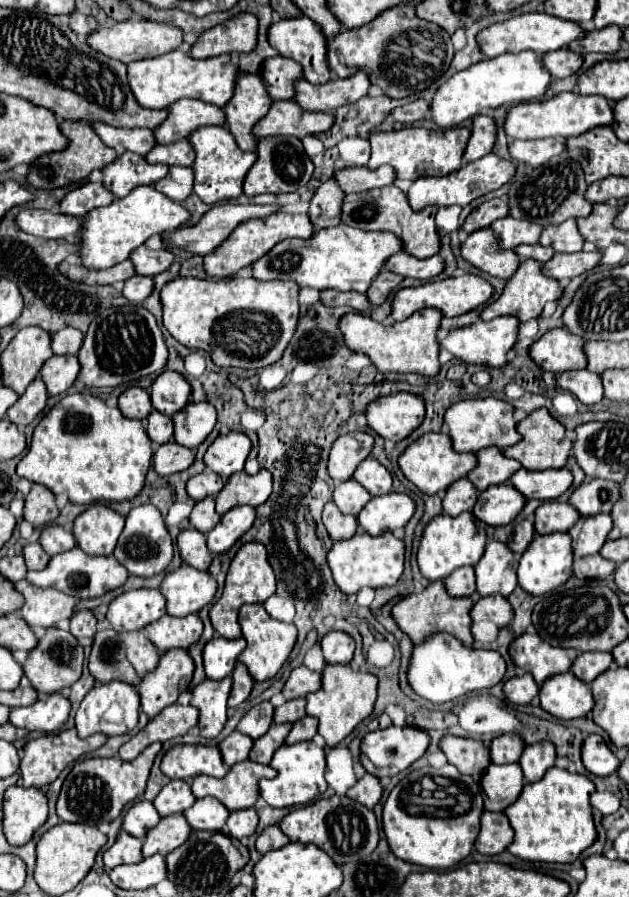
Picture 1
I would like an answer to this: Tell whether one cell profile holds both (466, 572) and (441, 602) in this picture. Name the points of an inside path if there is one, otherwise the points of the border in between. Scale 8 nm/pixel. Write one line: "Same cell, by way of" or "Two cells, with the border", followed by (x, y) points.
Two cells, with the border (444, 579), (446, 590), (449, 592), (450, 596), (474, 597)

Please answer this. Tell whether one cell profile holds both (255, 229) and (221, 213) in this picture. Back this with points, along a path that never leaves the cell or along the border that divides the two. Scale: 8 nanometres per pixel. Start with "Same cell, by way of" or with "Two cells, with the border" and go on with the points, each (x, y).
Two cells, with the border (222, 244), (229, 240), (229, 237), (233, 235), (234, 230), (240, 224), (253, 219), (266, 219), (277, 212)

